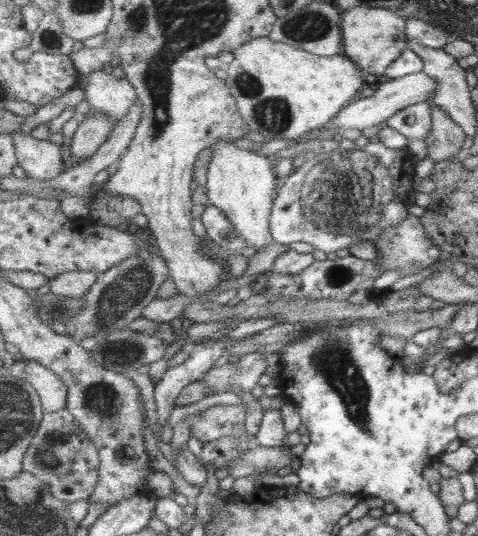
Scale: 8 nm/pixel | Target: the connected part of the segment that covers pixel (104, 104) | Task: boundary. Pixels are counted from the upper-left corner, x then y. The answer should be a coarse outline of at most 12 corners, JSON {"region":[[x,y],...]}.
{"region":[[103,69],[88,76],[91,108],[117,123],[139,100],[127,77]]}

